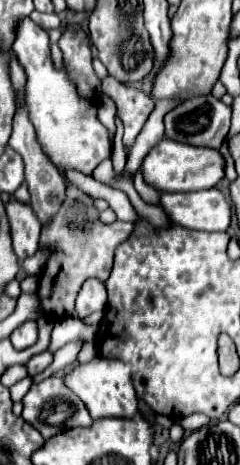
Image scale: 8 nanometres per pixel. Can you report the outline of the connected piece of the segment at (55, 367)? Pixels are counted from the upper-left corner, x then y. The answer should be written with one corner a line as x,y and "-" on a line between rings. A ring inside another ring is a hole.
76,339
76,341
70,341
68,345
60,347
54,353
54,361
42,373
33,376
33,383
40,383
54,373
60,373
62,369
72,367
76,363
76,357
78,357
82,345
84,345
84,339

